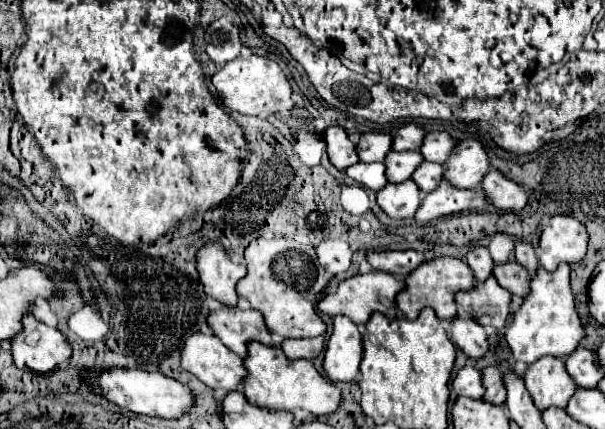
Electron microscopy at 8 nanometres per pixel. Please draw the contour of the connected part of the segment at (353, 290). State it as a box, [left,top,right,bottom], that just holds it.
[318,271,406,325]

